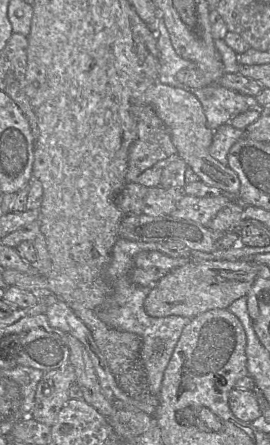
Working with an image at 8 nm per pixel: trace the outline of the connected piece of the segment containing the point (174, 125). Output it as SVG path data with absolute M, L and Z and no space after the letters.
M158 80L142 95L144 104L150 105L168 128L177 156L182 158L194 174L205 184L216 187L222 193L236 199L240 182L236 173L222 165L209 153L213 131L208 127L203 107L197 97L188 89L163 84Z

